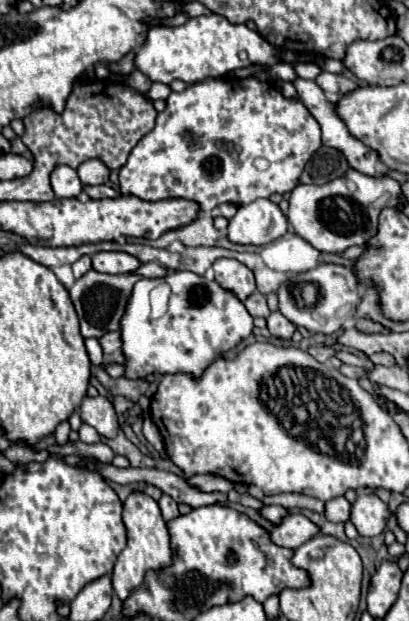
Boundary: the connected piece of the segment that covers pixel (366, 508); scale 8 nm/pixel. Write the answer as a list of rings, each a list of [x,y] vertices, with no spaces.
[[[368,493],[368,495],[360,495],[352,505],[350,521],[356,525],[362,537],[376,537],[386,529],[388,517],[390,511],[386,503],[378,499],[374,493]]]

